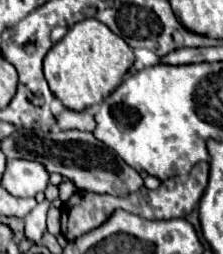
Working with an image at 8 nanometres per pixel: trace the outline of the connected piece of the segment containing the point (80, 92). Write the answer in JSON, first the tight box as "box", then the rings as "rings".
{"box":[43,19,133,111],"rings":[[[85,19],[75,23],[67,35],[49,49],[43,61],[43,73],[53,95],[67,109],[83,111],[101,103],[113,89],[117,89],[133,61],[133,49],[119,35],[97,19]]]}

